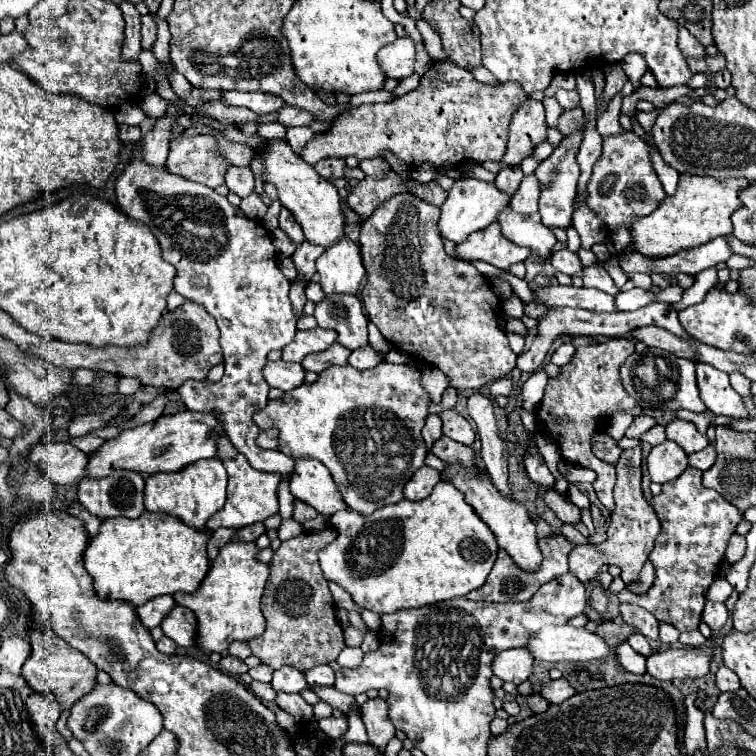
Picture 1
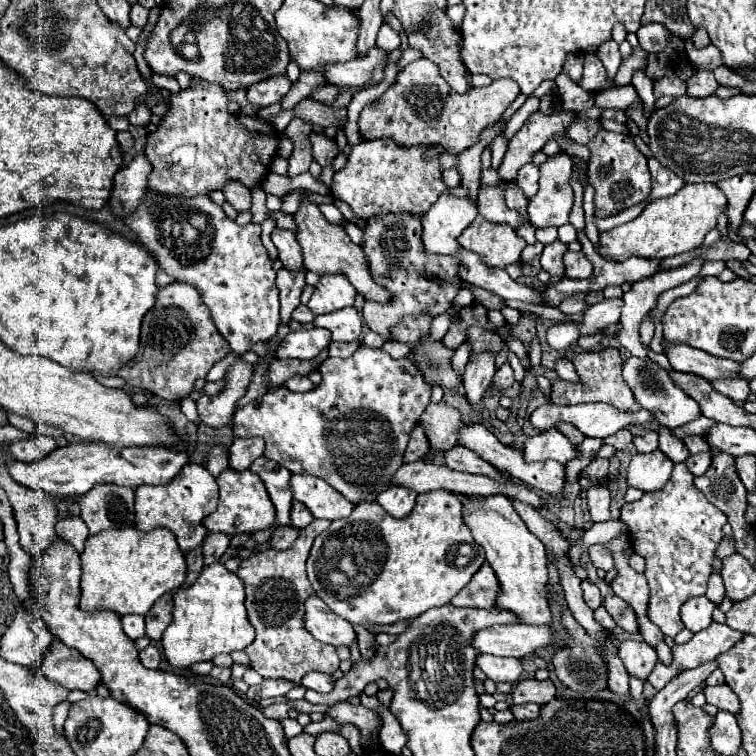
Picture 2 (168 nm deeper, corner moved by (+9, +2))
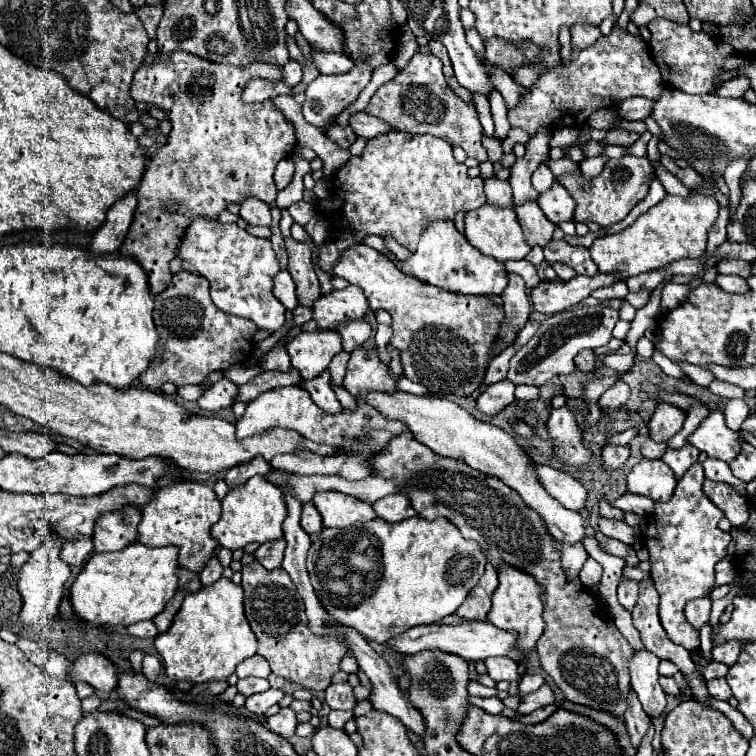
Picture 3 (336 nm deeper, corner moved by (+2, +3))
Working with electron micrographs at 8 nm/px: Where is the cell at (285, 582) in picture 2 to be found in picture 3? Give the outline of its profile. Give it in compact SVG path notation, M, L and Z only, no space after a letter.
M254 560L242 568L242 588L246 618L258 638L258 654L268 660L272 672L312 692L326 690L348 650L336 638L320 640L308 630L304 602L286 570L266 570Z

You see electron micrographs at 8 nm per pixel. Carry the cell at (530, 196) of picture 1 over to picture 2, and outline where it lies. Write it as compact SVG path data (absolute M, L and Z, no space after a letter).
M533 163L525 165L517 175L517 185L525 193L525 197L533 197L539 187L539 167Z

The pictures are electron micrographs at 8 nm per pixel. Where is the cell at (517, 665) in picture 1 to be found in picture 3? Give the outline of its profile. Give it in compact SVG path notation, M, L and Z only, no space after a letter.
M486 658L484 664L488 668L488 676L496 682L500 682L500 680L514 682L520 678L518 662L514 662L512 658Z

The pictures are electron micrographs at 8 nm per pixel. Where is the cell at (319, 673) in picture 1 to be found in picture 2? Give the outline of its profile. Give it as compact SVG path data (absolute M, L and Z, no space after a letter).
M311 671L311 673L307 673L307 675L303 677L301 685L307 687L307 689L313 689L313 691L317 691L317 693L329 693L329 691L333 689L333 685L335 685L335 679L333 679L331 675L325 675L325 673Z

